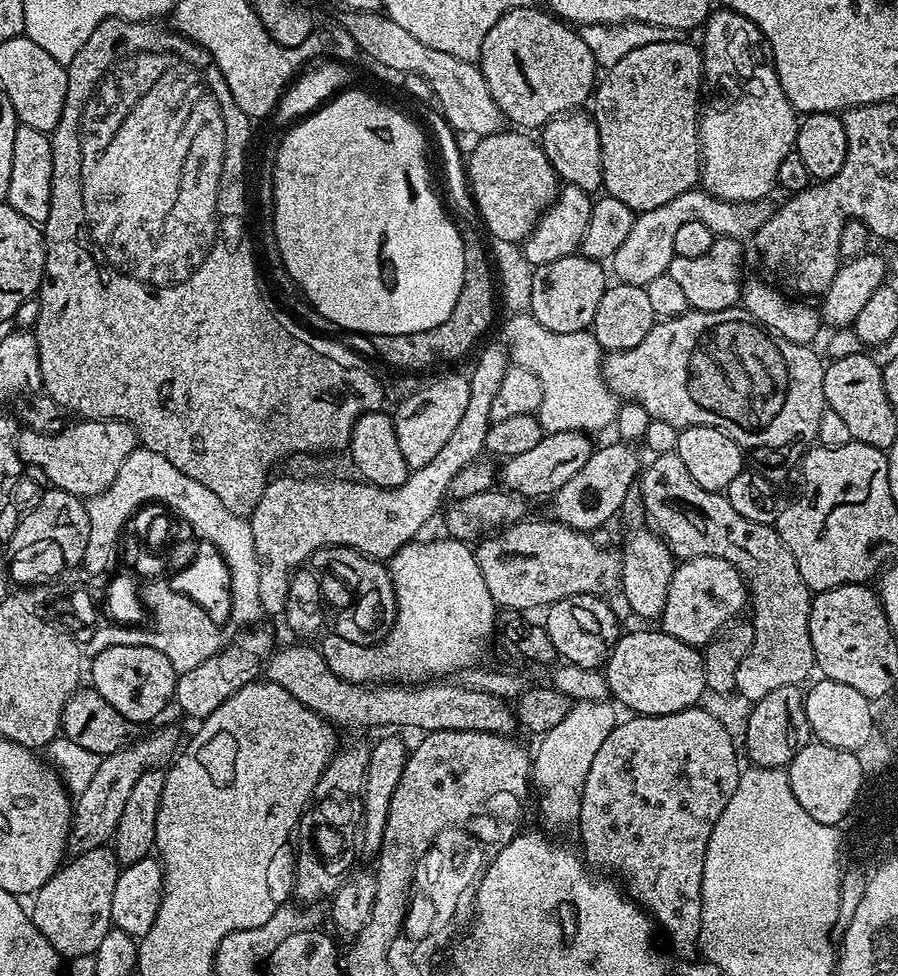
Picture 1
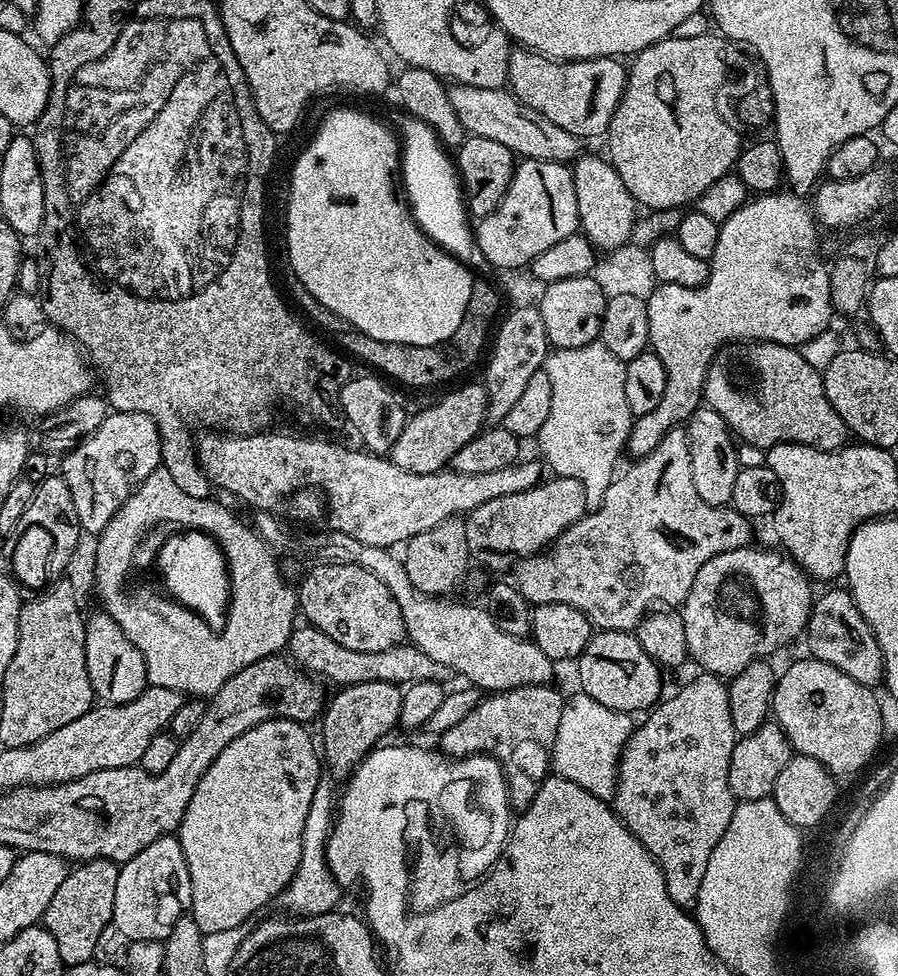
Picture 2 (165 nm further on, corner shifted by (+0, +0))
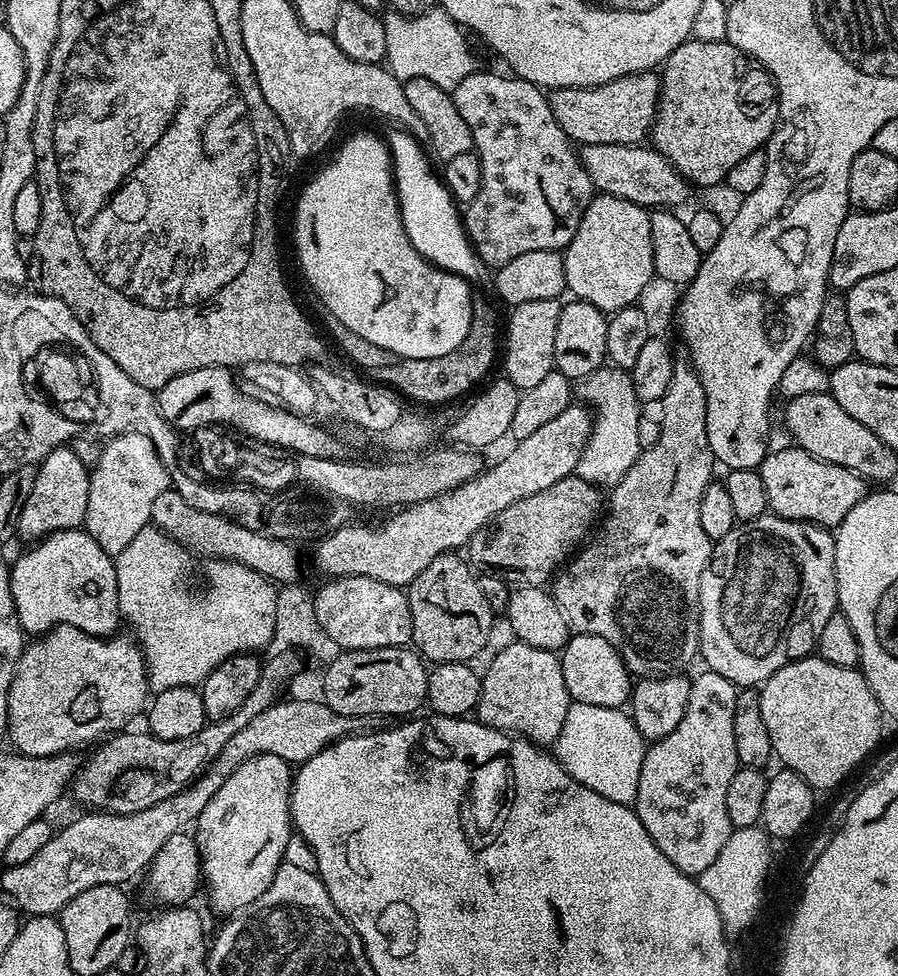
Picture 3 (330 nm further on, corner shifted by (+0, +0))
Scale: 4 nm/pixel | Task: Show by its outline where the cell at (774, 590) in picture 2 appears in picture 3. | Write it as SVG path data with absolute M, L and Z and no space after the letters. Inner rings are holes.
M775 514L759 516L757 520L737 523L722 539L715 541L712 557L708 560L706 570L698 582L698 627L700 629L699 659L705 660L707 671L722 674L734 685L741 689L751 689L763 685L777 670L786 666L791 660L800 660L811 656L817 651L820 635L826 622L837 615L838 601L836 599L836 538L829 529L818 524L810 524L806 520L784 520Z

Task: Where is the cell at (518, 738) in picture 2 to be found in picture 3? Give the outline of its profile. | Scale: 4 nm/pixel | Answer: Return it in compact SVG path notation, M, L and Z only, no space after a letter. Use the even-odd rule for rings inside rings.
M508 642L504 649L493 658L488 664L488 669L483 669L482 679L480 682L480 697L476 703L474 709L475 719L479 720L481 724L490 726L491 728L497 728L499 732L505 734L515 734L517 737L525 740L530 740L534 744L541 746L552 746L555 745L558 734L562 734L562 726L566 722L566 714L568 713L568 706L570 703L570 697L566 690L566 678L562 678L562 666L560 665L559 655L550 650L542 650L538 646L530 646L529 644L522 644L519 642Z

